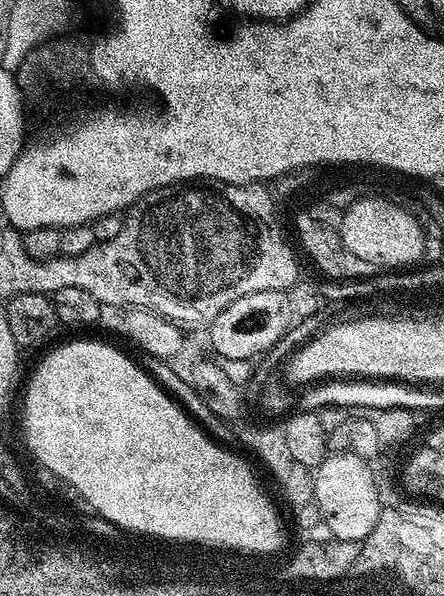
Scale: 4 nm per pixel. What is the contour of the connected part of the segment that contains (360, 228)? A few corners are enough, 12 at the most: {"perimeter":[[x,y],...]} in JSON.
{"perimeter":[[404,205],[351,211],[344,240],[361,258],[410,268],[428,239]]}

